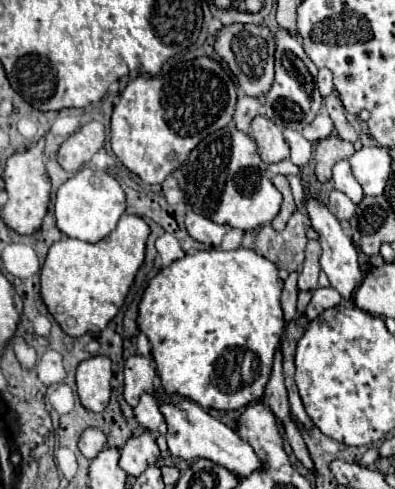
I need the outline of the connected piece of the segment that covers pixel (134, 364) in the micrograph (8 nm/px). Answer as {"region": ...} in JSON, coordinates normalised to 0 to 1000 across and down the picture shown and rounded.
{"region":[[[337,726],[316,738],[316,820],[342,832],[362,804],[387,804],[392,796],[392,755],[382,751],[377,734],[362,726]]]}

